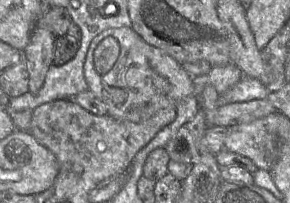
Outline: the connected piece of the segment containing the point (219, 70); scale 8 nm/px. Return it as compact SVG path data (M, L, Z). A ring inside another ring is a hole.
M231 62L226 65L212 66L208 74L193 77L193 82L196 86L193 94L198 100L199 109L201 95L205 85L211 84L214 86L218 94L222 94L237 84L243 75L244 74L239 67Z

